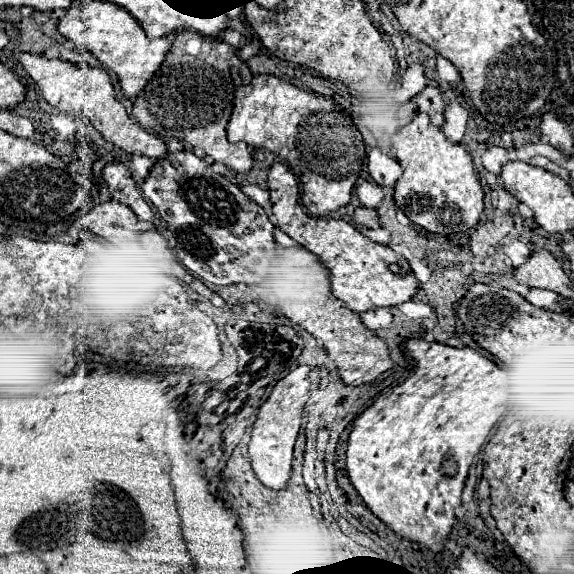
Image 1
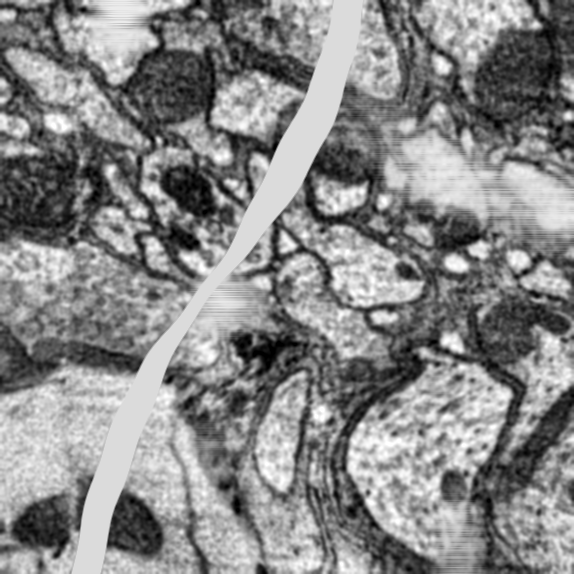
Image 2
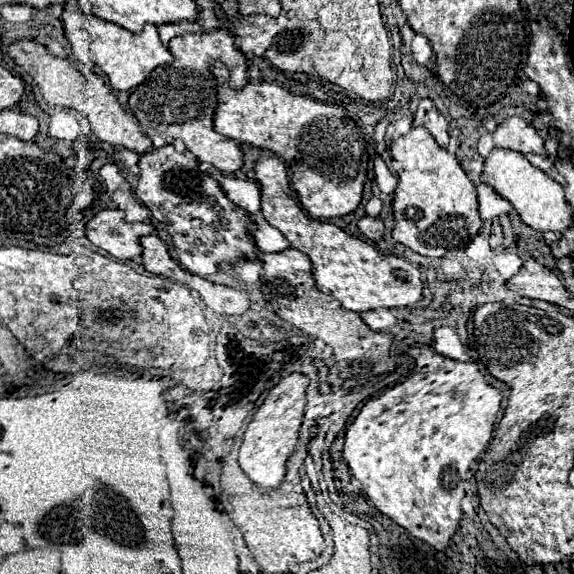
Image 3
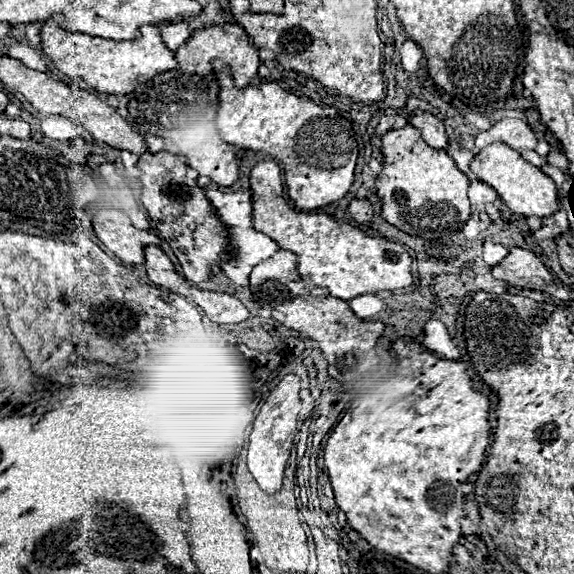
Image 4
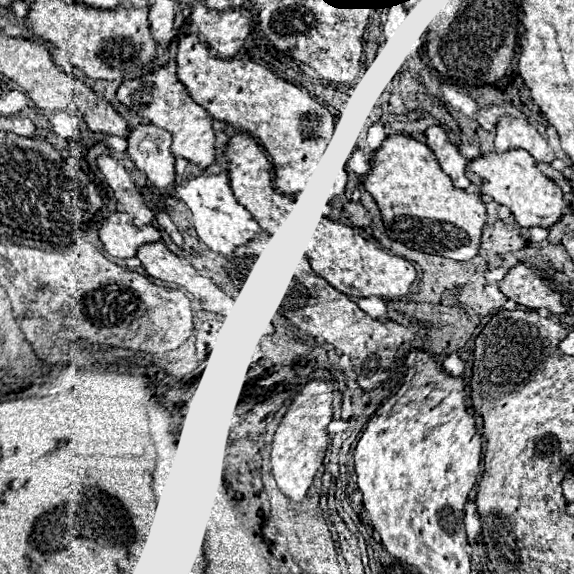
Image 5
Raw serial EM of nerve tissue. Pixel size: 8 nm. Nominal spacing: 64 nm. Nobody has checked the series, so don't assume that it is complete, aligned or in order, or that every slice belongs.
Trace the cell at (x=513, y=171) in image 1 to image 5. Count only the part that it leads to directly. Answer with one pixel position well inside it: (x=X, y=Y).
(x=513, y=180)

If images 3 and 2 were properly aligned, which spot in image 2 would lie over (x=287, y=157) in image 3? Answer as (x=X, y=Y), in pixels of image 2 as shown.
(x=269, y=144)

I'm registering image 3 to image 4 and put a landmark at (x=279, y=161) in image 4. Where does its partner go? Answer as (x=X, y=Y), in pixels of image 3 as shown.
(x=283, y=158)

